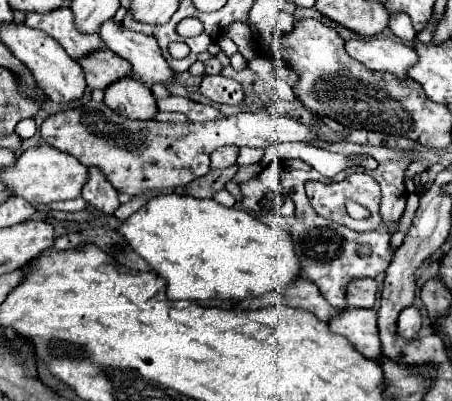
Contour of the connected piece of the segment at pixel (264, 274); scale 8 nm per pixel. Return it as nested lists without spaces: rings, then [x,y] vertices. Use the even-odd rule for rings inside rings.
[[[161,195],[133,213],[119,233],[131,247],[153,267],[157,275],[167,279],[167,295],[173,301],[191,299],[227,299],[243,301],[265,295],[269,291],[285,291],[293,279],[299,279],[299,257],[293,249],[293,239],[285,229],[265,225],[239,207],[223,207],[215,199],[191,199],[187,195]]]

